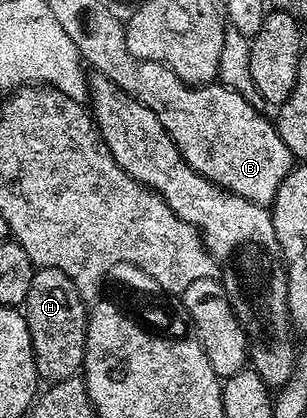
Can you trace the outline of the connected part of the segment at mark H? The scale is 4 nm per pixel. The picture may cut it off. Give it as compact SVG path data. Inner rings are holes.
M41 267L33 270L30 293L22 305L22 314L30 329L30 345L34 353L36 374L45 384L61 383L77 378L84 366L86 325L89 308L74 289L74 281L60 269Z

